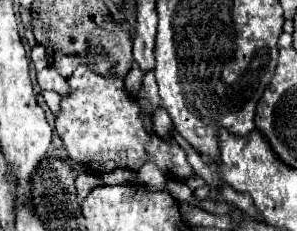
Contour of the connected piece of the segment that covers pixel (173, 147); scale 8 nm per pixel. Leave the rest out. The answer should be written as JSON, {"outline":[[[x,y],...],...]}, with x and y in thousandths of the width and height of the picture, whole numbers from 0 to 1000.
{"outline":[[[269,290],[222,351],[236,394],[202,420],[189,567],[249,714],[310,749],[364,749],[404,723],[465,740],[485,706],[519,706],[559,775],[626,792],[640,766],[660,766],[620,645],[586,602],[545,602],[485,550],[485,472],[458,420],[424,403],[404,325],[343,333]]]}

